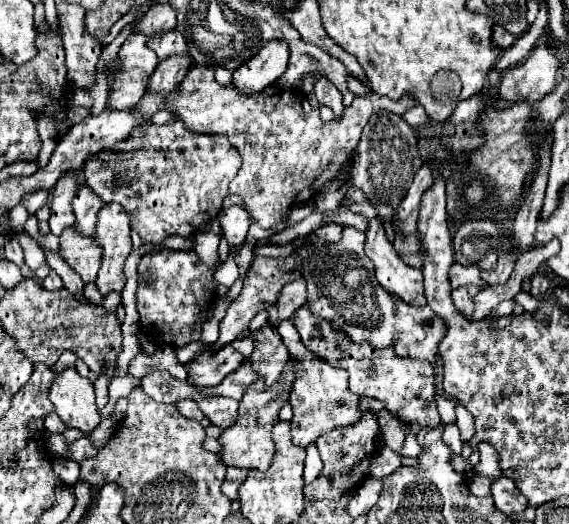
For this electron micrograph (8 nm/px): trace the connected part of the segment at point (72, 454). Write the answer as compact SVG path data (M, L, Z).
M81 437L81 439L77 439L77 441L73 441L73 443L69 445L69 455L67 455L67 459L81 463L83 459L89 459L89 457L93 457L93 455L97 455L97 449L91 445L91 439L89 439L89 437Z

